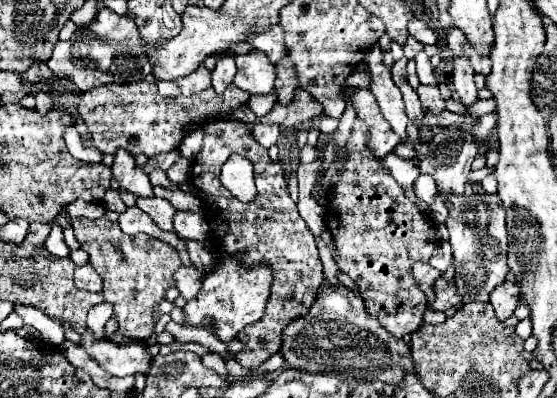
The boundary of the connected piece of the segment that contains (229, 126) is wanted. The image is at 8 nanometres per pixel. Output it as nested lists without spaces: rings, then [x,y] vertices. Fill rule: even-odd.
[[[215,120],[206,124],[203,130],[204,146],[194,156],[194,166],[190,168],[188,182],[200,190],[198,194],[200,200],[212,204],[206,206],[206,214],[216,216],[228,224],[226,236],[220,238],[222,252],[238,258],[240,264],[244,264],[244,268],[266,264],[274,272],[274,282],[270,288],[268,304],[264,308],[264,316],[256,324],[250,324],[240,332],[238,340],[244,344],[244,348],[234,356],[234,360],[240,366],[256,368],[262,362],[266,362],[270,356],[280,352],[284,328],[292,320],[298,320],[300,316],[308,314],[320,286],[324,284],[322,262],[312,232],[308,230],[306,222],[300,218],[296,202],[292,202],[290,194],[286,194],[284,170],[280,168],[278,162],[272,162],[268,158],[266,148],[260,148],[260,144],[252,140],[248,126],[238,120]],[[233,153],[248,158],[254,164],[254,178],[258,184],[258,196],[262,200],[244,204],[236,200],[221,184],[221,167]],[[246,256],[258,256],[260,260],[242,260]]]

